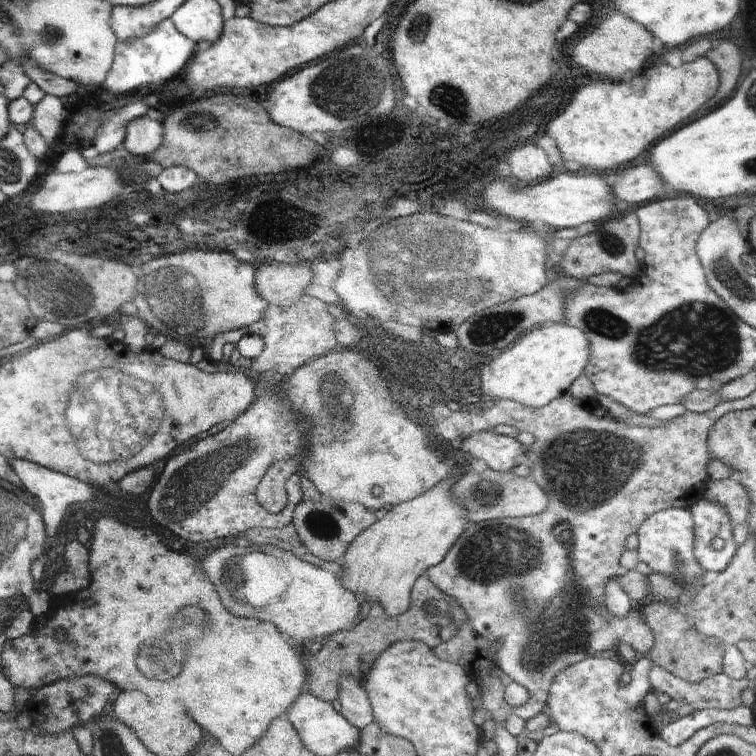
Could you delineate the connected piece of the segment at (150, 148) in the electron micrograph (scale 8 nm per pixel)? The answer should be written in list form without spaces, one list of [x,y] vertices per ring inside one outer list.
[[[146,114],[128,124],[123,145],[130,154],[147,159],[162,141],[163,124]]]

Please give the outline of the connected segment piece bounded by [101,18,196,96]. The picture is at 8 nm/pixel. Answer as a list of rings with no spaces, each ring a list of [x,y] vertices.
[[[165,18],[155,29],[139,39],[129,41],[117,41],[116,56],[113,59],[113,66],[106,75],[101,88],[106,90],[106,96],[122,94],[136,90],[140,86],[160,86],[172,76],[176,76],[188,64],[188,60],[196,52],[196,43],[189,37],[182,34],[173,23],[173,20]]]

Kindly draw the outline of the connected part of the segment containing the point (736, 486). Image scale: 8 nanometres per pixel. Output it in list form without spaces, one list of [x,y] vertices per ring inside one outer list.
[[[734,476],[711,479],[706,487],[705,498],[721,505],[736,524],[745,524],[749,513],[749,494]]]

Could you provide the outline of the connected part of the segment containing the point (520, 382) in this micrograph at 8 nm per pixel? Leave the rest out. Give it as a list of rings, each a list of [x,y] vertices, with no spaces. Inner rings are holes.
[[[546,322],[544,325],[534,327],[530,332],[521,336],[510,350],[502,352],[498,358],[494,358],[490,364],[488,359],[479,369],[479,390],[488,399],[506,399],[517,403],[539,409],[546,406],[559,396],[568,392],[570,386],[584,374],[588,366],[592,346],[589,344],[588,337],[579,328],[571,327],[562,323]]]

